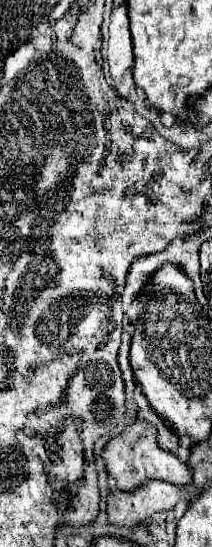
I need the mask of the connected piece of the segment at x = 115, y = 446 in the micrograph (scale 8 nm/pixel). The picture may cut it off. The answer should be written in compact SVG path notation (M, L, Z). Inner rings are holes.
M136 420L136 422L128 424L122 434L108 440L108 444L102 450L102 458L106 462L108 474L116 480L116 486L120 490L132 492L134 488L138 488L140 484L152 480L152 478L172 482L178 486L186 486L192 482L192 472L188 470L188 466L184 462L180 462L172 452L160 448L156 436L158 436L158 432L156 432L154 424Z

